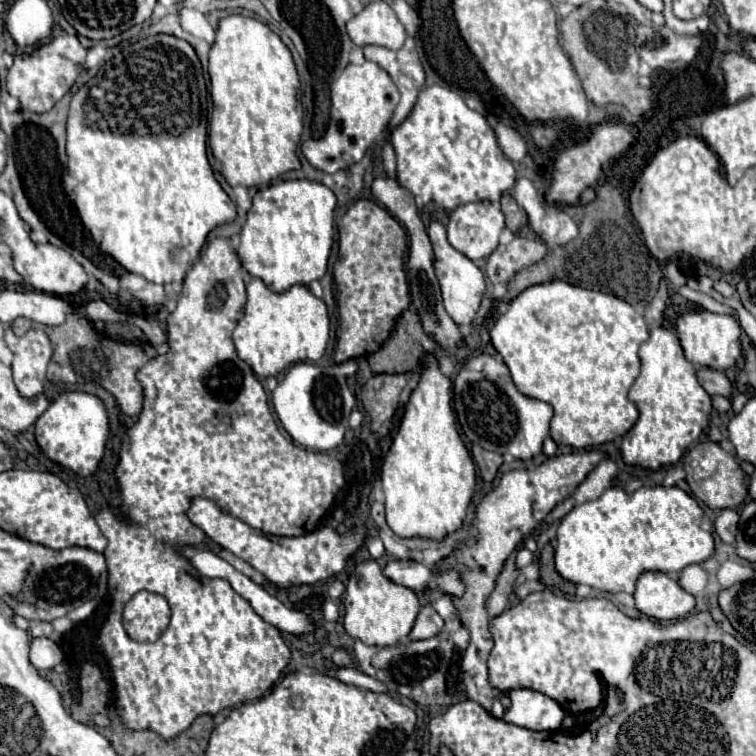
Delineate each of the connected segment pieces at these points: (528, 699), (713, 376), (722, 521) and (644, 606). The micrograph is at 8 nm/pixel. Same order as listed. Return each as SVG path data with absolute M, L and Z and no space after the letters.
M514 689L508 693L512 705L502 717L506 723L526 727L530 731L556 731L564 719L564 709L546 697L544 693L532 689Z
M698 367L696 369L696 377L700 381L700 385L704 387L704 391L708 395L724 395L724 397L730 397L730 391L732 391L732 385L730 381L726 379L724 373L718 373L710 367Z
M722 509L714 521L714 529L724 543L734 543L738 527L738 513L734 509Z
M646 571L636 583L636 607L654 619L680 619L694 613L696 599L686 593L676 579L662 571Z

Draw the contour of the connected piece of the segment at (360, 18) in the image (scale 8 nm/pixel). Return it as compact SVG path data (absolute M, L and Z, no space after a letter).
M386 1L368 3L362 13L348 21L348 35L358 47L380 45L400 49L406 39L402 23Z

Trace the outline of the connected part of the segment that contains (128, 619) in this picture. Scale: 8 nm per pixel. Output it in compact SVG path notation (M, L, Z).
M140 591L124 607L124 629L136 641L156 641L168 627L168 621L170 607L156 593Z

